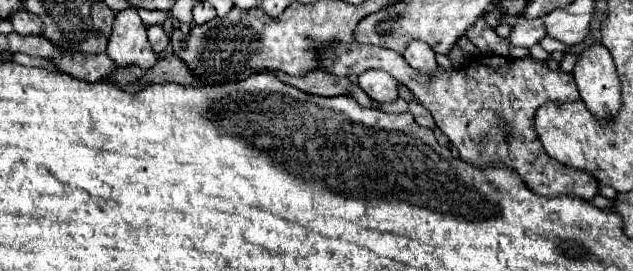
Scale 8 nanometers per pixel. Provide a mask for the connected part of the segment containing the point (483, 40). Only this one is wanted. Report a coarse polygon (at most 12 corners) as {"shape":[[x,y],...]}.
{"shape":[[481,17],[469,39],[481,53],[529,57],[529,49],[511,47]]}

